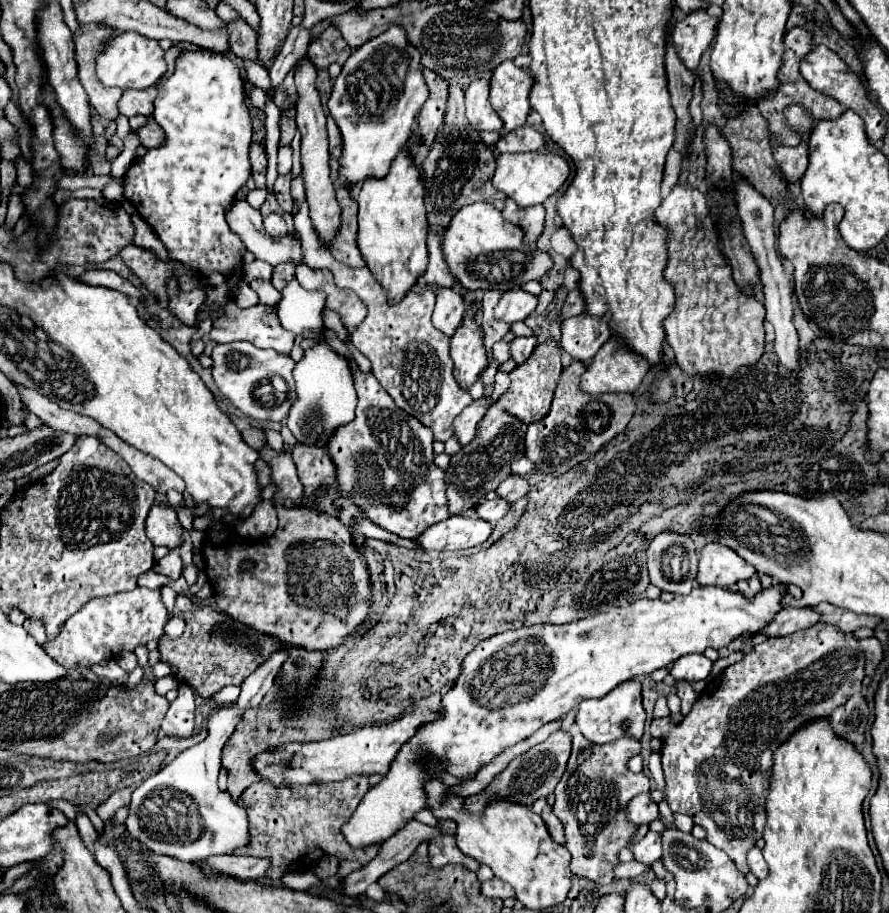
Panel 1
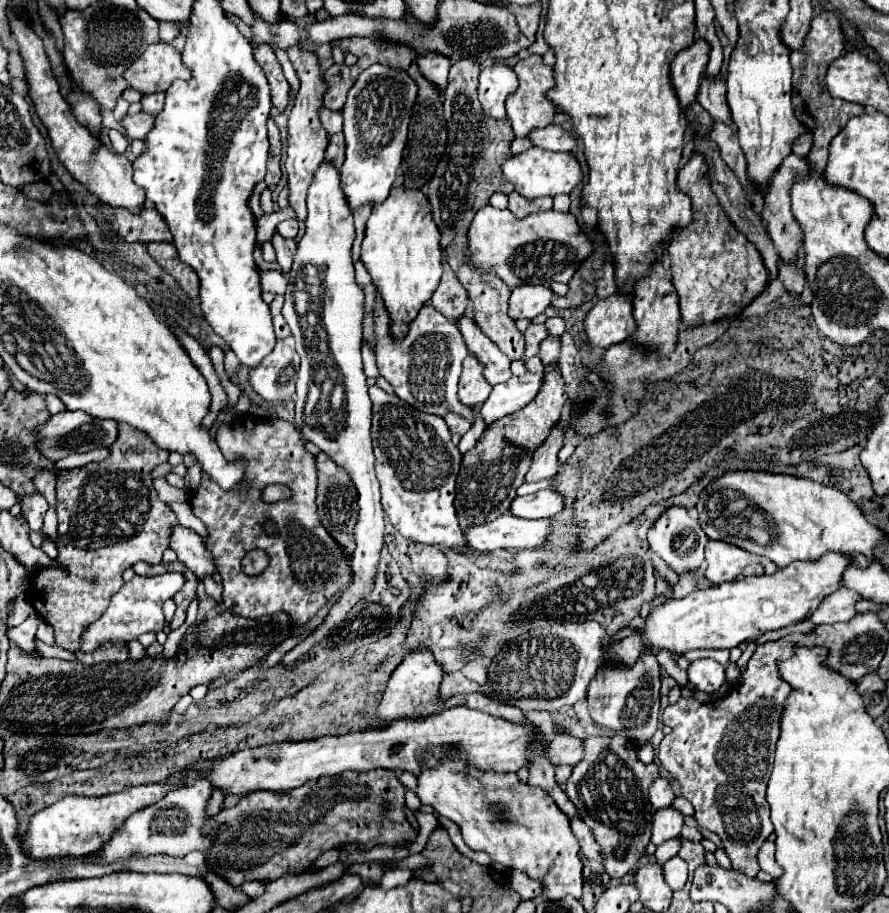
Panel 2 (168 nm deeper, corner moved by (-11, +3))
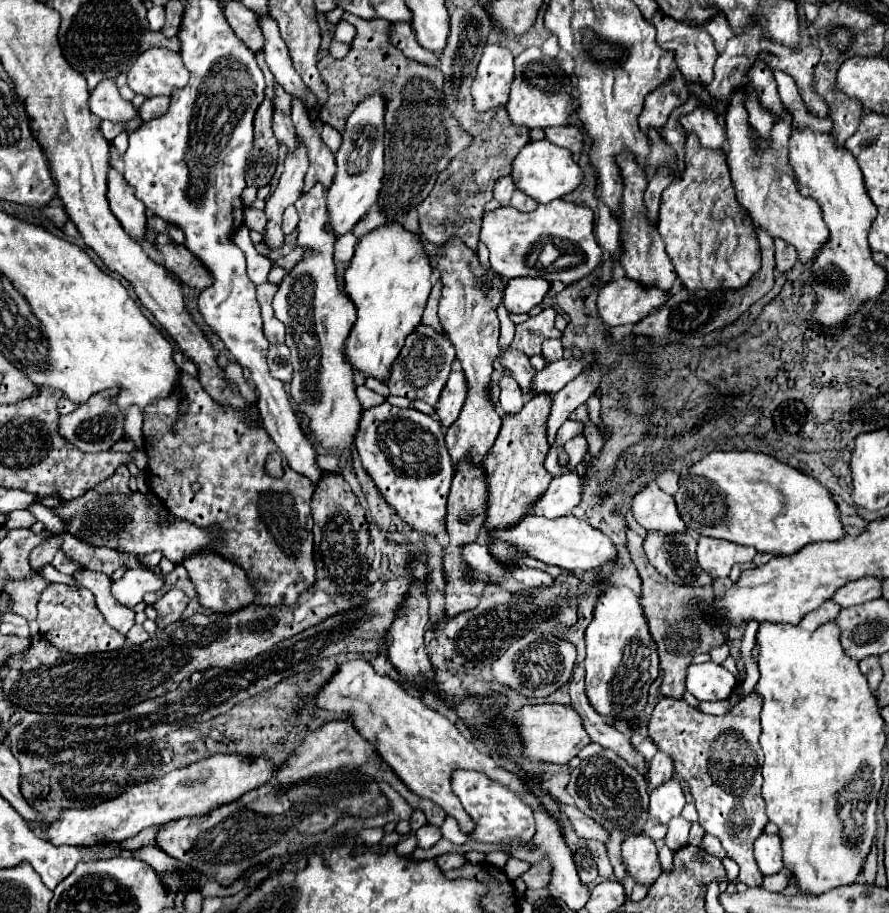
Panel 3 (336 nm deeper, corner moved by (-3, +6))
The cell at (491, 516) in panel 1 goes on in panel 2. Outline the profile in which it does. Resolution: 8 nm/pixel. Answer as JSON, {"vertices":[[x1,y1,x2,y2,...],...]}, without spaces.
{"vertices":[[541,490,511,502,509,512,519,518,549,518,563,508,563,496,551,490]]}

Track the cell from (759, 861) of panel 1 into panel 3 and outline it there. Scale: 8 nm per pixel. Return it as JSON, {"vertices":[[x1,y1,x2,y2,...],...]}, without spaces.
{"vertices":[[763,833,755,841,755,859,763,875,773,875,783,869,783,855,781,855,781,837]]}

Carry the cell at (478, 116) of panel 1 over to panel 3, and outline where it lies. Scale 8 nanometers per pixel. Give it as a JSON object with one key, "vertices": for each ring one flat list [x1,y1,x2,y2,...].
{"vertices":[[487,45,473,81,473,101,477,111,505,105,513,81,513,53,501,45]]}

